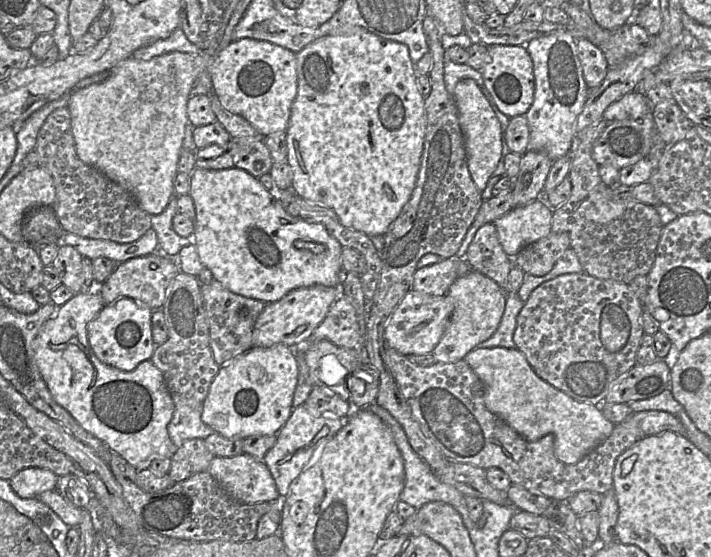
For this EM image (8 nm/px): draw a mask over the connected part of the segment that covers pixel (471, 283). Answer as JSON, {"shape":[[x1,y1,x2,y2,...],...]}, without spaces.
{"shape":[[471,269,459,276,447,292,453,302,453,311,441,340,432,352,436,362,456,363,489,339,502,319,507,293,495,281,477,270]]}

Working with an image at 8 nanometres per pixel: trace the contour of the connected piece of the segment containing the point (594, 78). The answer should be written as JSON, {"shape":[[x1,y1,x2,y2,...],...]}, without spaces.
{"shape":[[586,38,577,40,577,54,587,87,589,89,598,87,609,68,604,54]]}

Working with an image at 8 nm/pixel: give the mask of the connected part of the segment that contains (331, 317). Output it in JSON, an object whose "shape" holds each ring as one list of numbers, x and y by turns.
{"shape":[[343,294,336,299,324,320,306,343,319,340,328,340,347,349,363,347,356,310]]}

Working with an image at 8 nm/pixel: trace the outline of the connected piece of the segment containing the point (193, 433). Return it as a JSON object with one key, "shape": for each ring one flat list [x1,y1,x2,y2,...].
{"shape":[[203,404,196,407,177,407,174,415,168,424,168,435,171,441,177,446,188,439,205,439,215,433,212,428,201,420]]}

